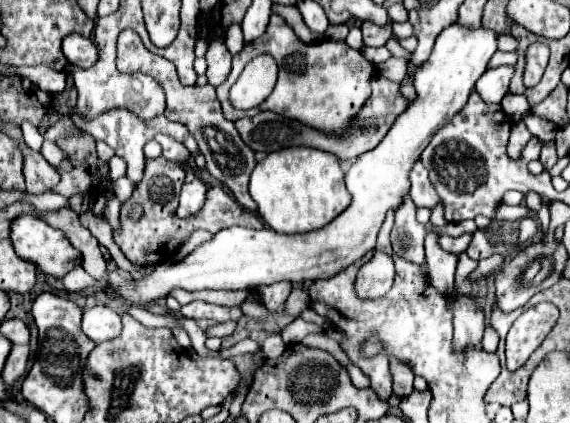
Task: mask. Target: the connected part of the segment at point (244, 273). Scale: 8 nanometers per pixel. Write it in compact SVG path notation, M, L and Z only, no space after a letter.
M458 23L446 27L440 31L436 37L436 45L432 49L432 55L426 63L416 67L414 71L414 89L416 89L416 99L408 103L408 109L394 121L392 129L386 133L386 137L374 147L372 151L360 155L348 169L346 173L346 187L352 193L352 203L344 213L340 213L332 223L318 231L310 231L304 235L282 235L276 233L268 227L264 229L246 229L246 227L228 227L222 229L220 233L214 235L214 239L202 243L196 247L190 255L186 255L182 261L176 263L158 263L154 265L154 271L148 277L142 279L126 279L120 273L112 271L108 273L108 289L112 293L112 299L116 299L122 305L140 305L146 307L150 301L168 297L174 289L184 289L184 291L202 291L202 289L246 289L252 291L256 287L272 285L278 281L290 281L290 283L302 283L302 281L316 281L316 279L328 279L352 265L356 259L362 259L368 251L374 249L376 245L376 235L384 223L384 217L390 209L396 211L400 207L400 199L408 195L408 175L412 171L412 163L420 159L422 151L430 143L430 139L436 135L440 127L444 127L452 115L456 115L468 101L468 95L474 89L474 83L480 79L480 75L486 71L488 59L496 51L496 33L492 29L466 29Z

